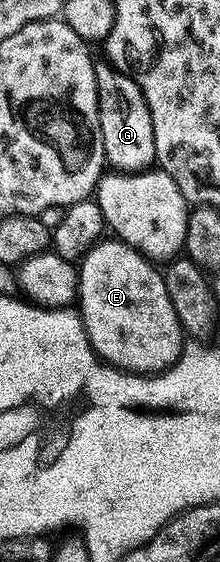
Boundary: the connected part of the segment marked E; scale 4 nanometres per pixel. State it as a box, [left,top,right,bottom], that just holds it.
[77,239,185,374]

